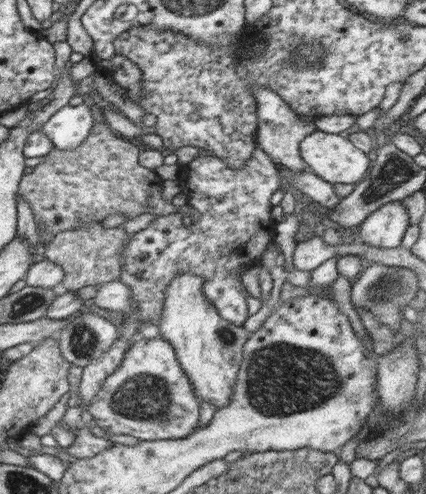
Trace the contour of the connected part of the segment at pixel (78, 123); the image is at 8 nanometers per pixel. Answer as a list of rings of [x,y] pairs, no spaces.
[[[87,105],[66,106],[55,113],[40,131],[52,142],[54,148],[72,151],[89,136],[94,121],[95,111]]]

